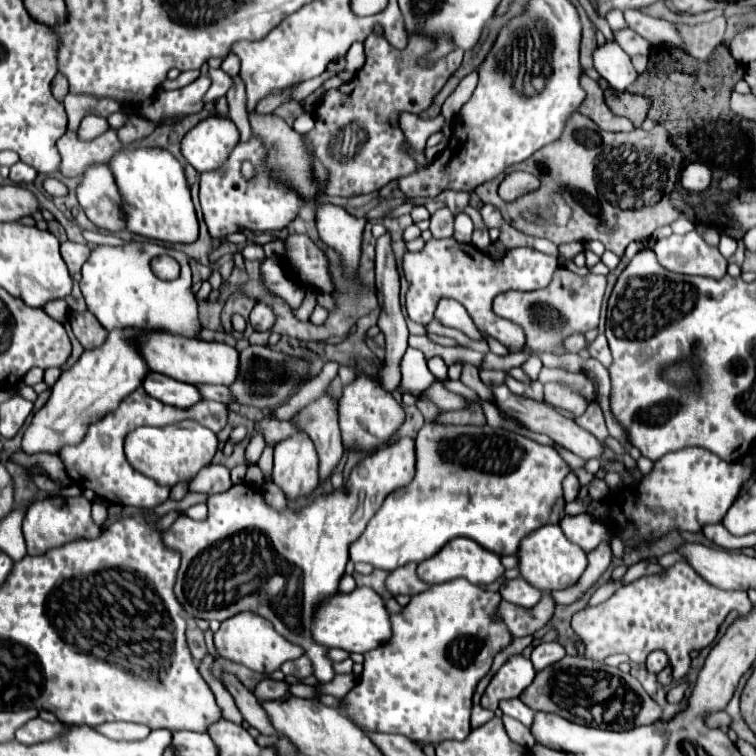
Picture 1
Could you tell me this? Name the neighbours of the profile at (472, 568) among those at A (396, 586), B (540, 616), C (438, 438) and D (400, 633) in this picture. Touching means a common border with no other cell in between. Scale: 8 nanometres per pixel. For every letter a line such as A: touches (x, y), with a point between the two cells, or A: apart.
A: touches (421, 578)
B: apart
C: touches (469, 539)
D: touches (457, 578)

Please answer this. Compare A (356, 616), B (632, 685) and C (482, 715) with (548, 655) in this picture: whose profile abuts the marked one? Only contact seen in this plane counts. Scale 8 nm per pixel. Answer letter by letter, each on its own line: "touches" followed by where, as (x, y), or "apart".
A: apart
B: touches (552, 663)
C: apart

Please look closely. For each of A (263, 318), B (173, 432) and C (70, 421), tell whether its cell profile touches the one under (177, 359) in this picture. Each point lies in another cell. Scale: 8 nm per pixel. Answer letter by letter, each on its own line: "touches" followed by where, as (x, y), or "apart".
A: apart
B: apart
C: touches (143, 358)

